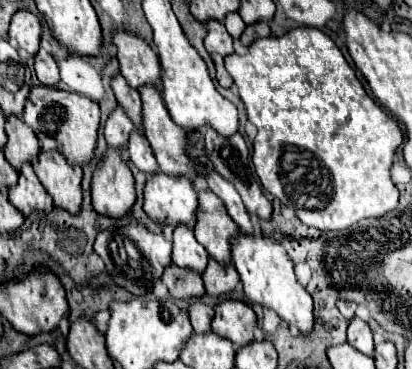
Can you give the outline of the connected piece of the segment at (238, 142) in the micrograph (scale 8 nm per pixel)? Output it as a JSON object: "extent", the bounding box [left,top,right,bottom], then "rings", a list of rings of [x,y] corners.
{"extent":[203,126,273,218],"rings":[[[205,126],[203,138],[205,138],[207,160],[213,162],[215,170],[217,170],[223,178],[227,178],[227,180],[233,182],[233,186],[237,188],[239,196],[243,198],[247,210],[253,212],[253,214],[257,214],[259,218],[271,218],[271,212],[273,212],[271,202],[265,198],[263,190],[261,190],[261,184],[257,182],[257,176],[255,176],[253,166],[251,166],[251,160],[249,160],[249,148],[247,148],[243,136],[237,132],[237,134],[229,136],[229,138],[221,138],[221,134],[217,134],[217,130],[209,130],[209,126]]]}

